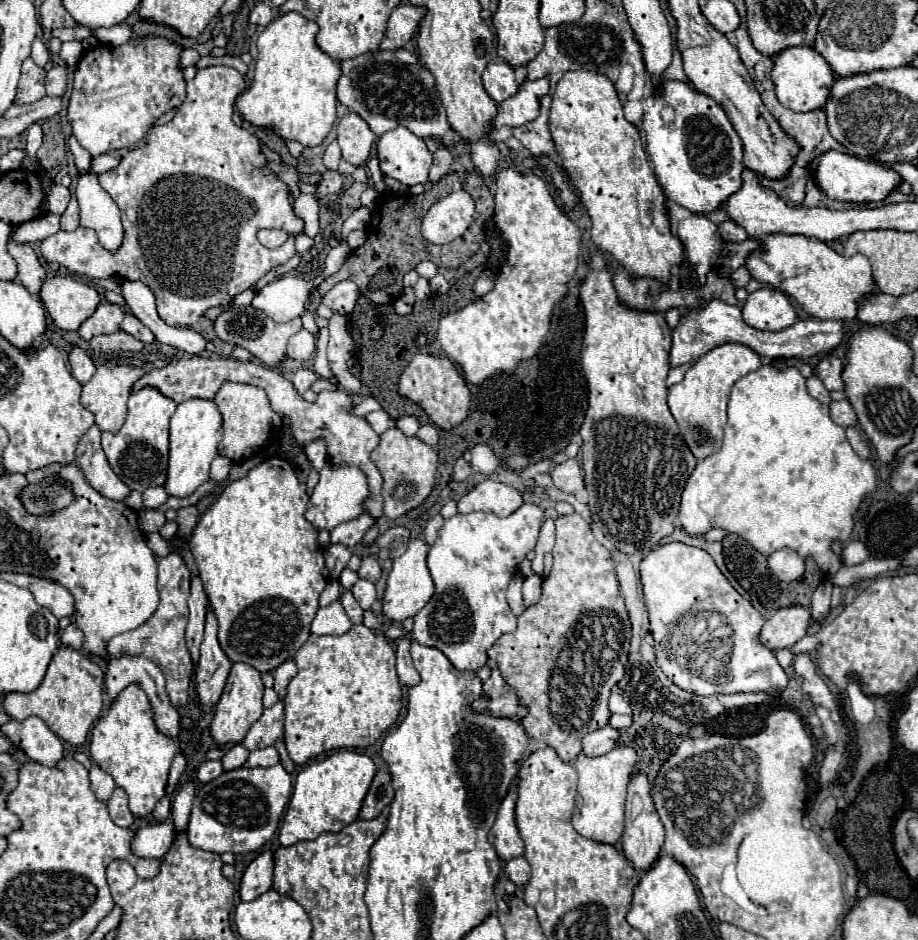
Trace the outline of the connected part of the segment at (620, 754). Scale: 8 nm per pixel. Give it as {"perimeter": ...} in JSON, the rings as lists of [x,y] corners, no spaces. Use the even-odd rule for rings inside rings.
{"perimeter":[[[614,747],[612,751],[588,757],[580,753],[574,761],[574,767],[578,771],[578,795],[576,795],[576,807],[572,815],[574,829],[594,841],[610,843],[614,845],[624,831],[624,803],[626,803],[626,787],[630,783],[632,773],[636,771],[638,753],[632,747]]]}

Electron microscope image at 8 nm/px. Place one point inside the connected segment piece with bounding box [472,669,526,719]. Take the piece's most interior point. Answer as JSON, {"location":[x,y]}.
{"location":[502,701]}

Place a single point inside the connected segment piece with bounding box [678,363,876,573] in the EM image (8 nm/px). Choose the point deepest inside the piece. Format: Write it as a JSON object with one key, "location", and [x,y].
{"location":[786,476]}

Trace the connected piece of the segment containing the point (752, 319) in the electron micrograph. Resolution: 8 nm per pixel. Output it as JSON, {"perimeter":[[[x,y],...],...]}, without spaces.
{"perimeter":[[[762,287],[748,295],[742,315],[750,327],[762,331],[782,331],[796,323],[796,311],[790,299],[774,287]]]}

